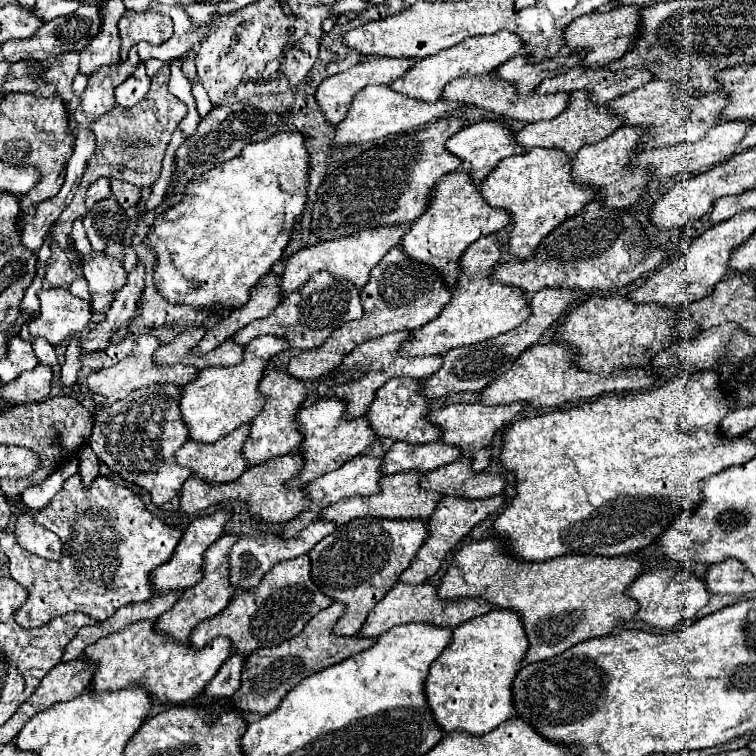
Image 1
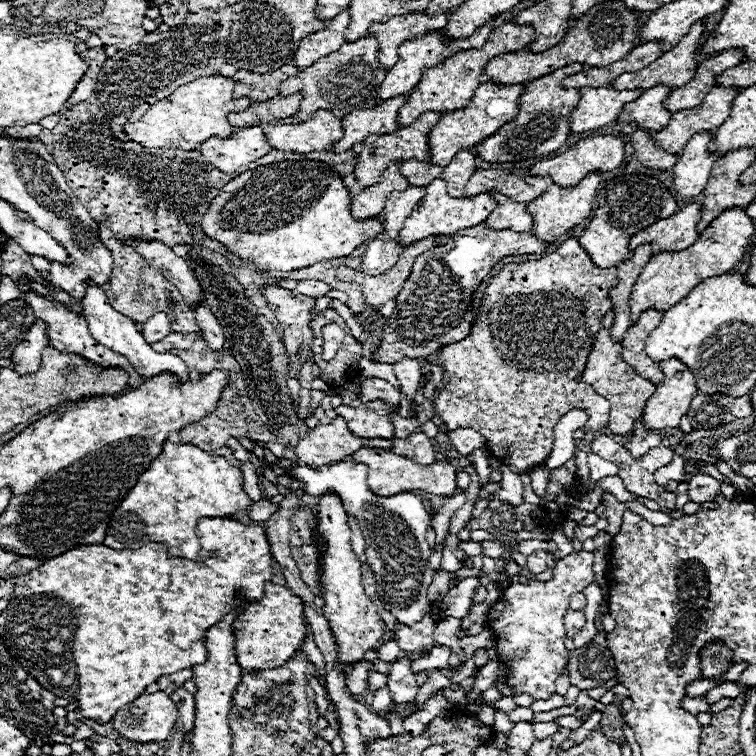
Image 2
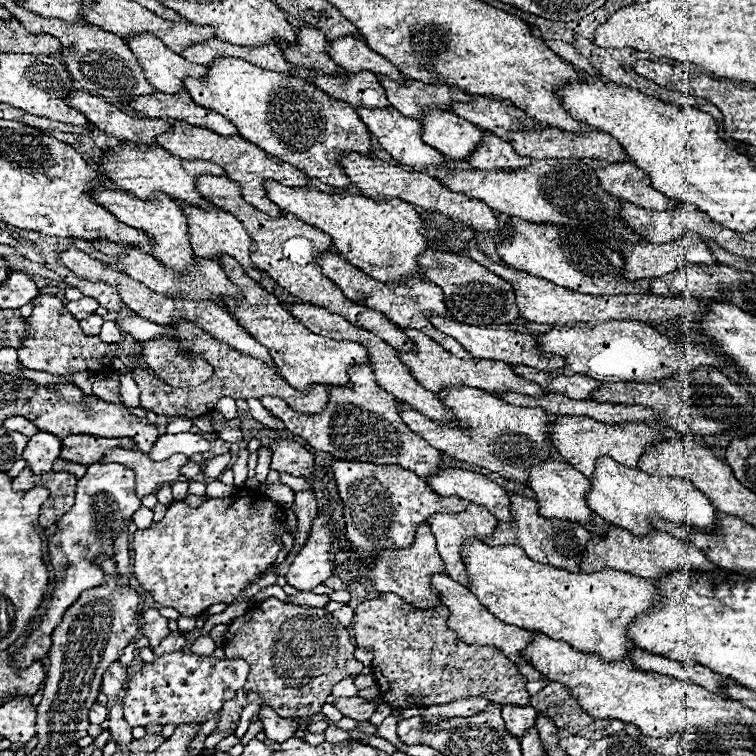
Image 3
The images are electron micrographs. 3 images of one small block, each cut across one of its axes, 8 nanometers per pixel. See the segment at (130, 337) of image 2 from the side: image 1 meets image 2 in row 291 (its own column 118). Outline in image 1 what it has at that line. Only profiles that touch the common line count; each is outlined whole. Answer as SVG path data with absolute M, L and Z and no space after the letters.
M140 62L136 66L136 72L116 88L116 102L124 108L130 108L146 96L148 88L150 88L150 76L146 74L146 66Z

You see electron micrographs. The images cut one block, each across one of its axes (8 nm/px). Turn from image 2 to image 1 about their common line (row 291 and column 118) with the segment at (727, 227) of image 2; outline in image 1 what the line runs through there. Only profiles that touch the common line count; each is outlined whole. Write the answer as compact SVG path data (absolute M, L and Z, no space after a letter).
M152 620L136 622L112 636L98 640L84 650L84 660L94 666L90 692L116 692L124 688L142 688L154 702L186 704L196 698L204 686L216 676L222 662L232 654L226 638L214 638L204 650L192 650L188 644L178 644L170 636L154 632Z

